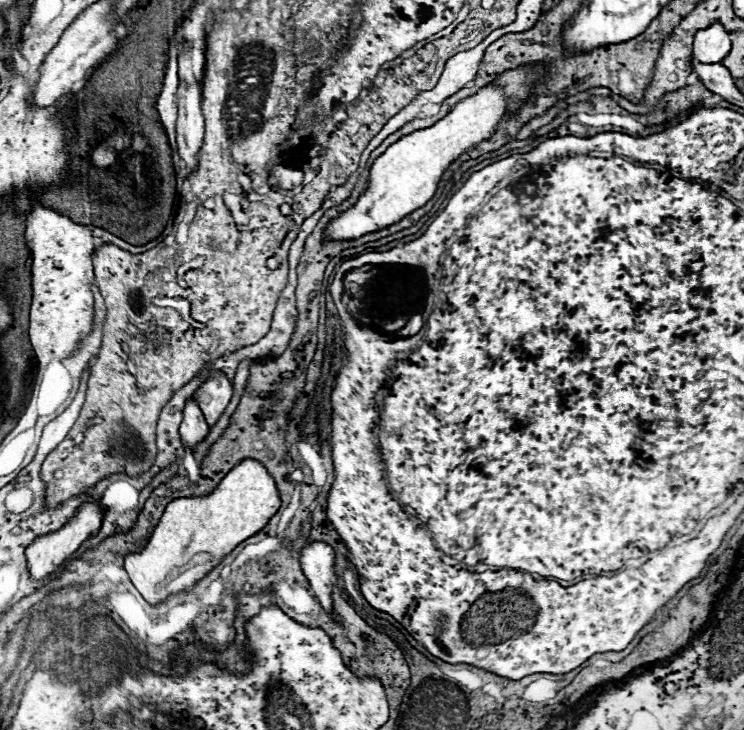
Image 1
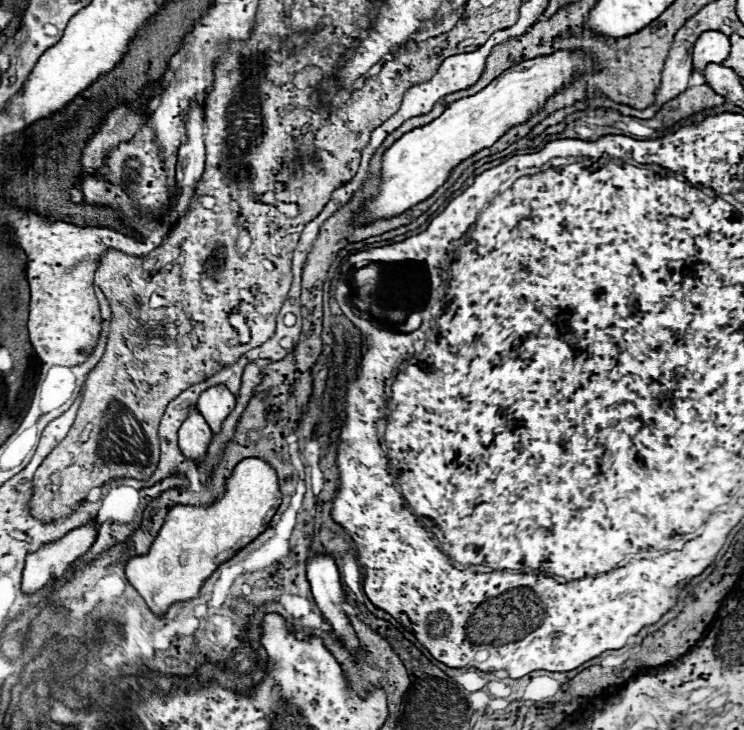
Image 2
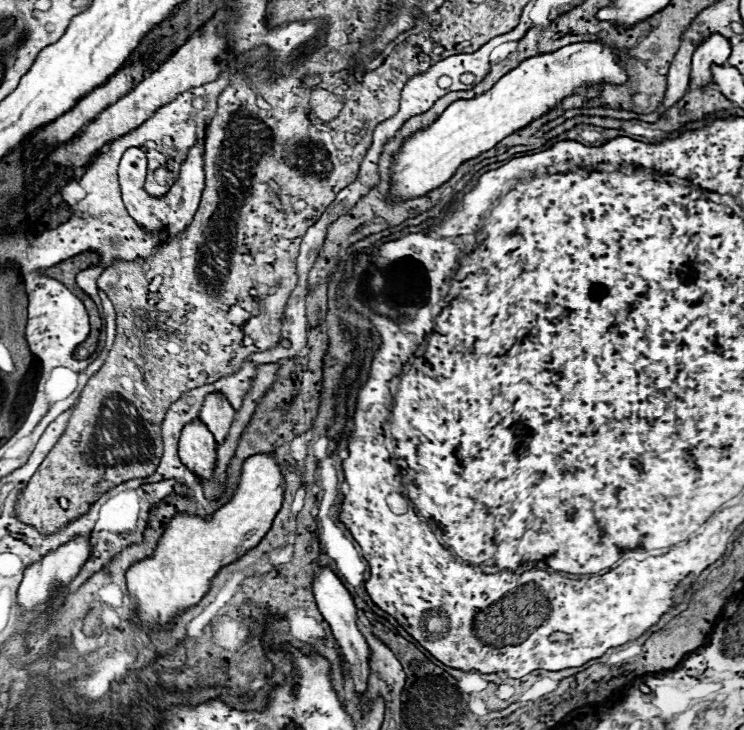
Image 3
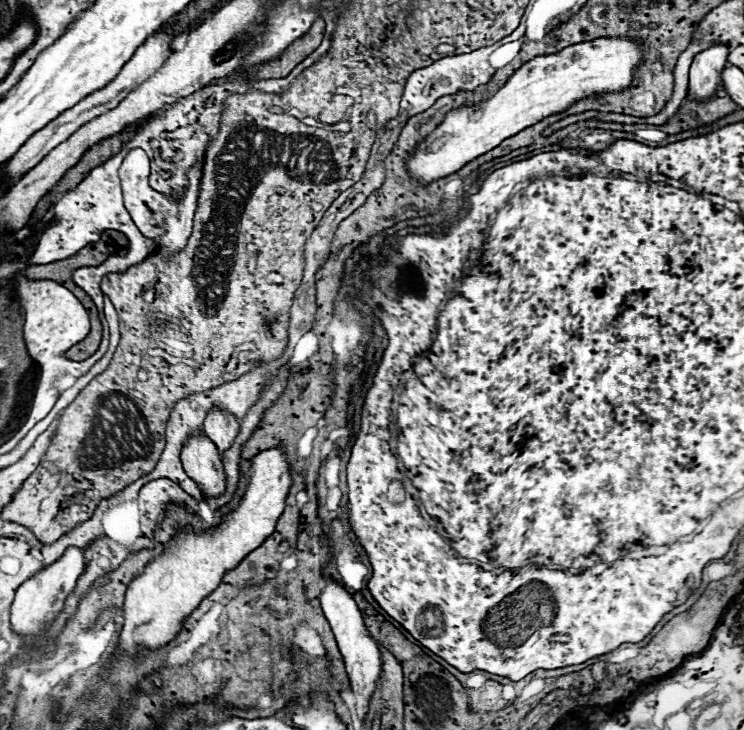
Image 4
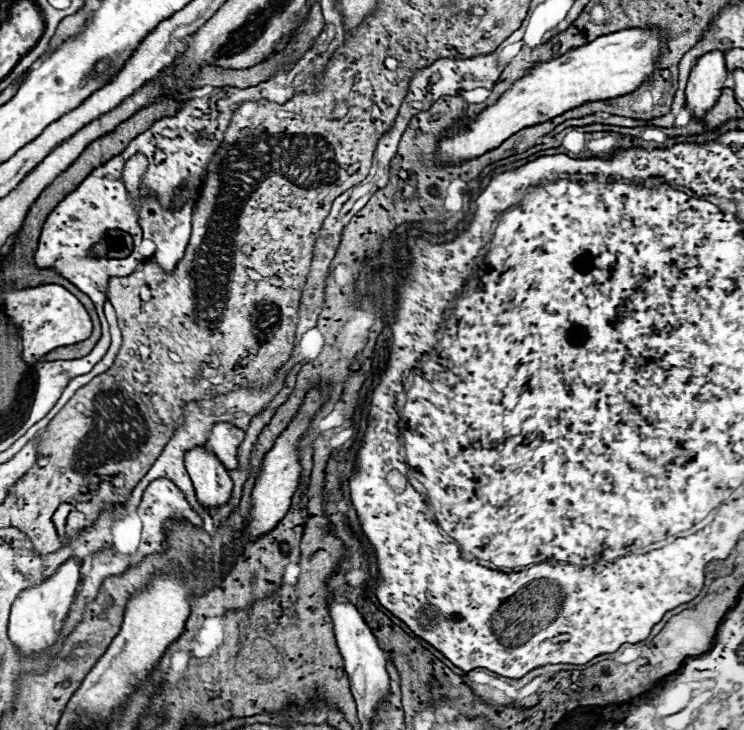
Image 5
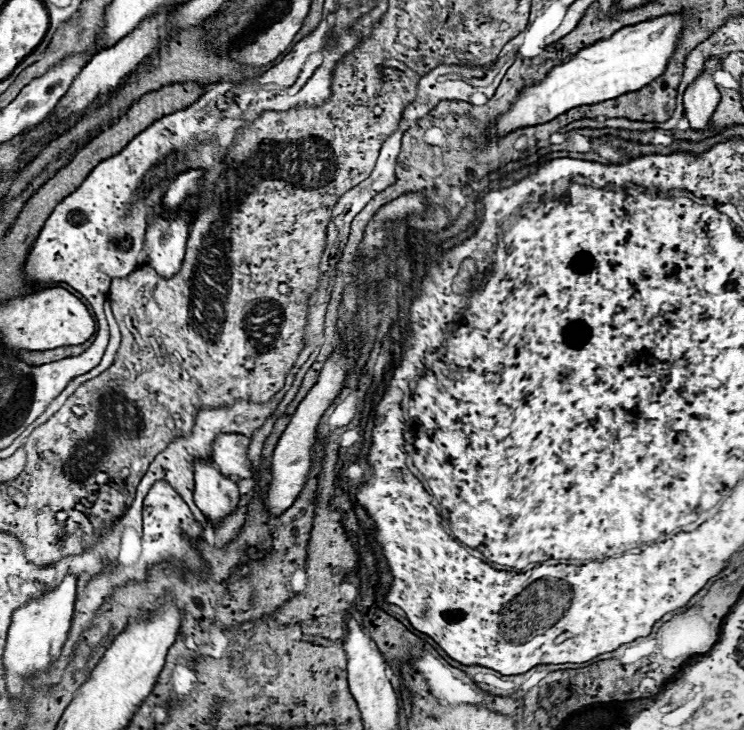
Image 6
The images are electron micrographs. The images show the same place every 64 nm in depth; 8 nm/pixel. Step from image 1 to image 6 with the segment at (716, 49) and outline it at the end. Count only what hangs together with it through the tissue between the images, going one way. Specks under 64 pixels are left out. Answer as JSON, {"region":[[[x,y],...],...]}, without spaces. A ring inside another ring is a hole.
{"region":[[[712,56],[704,62],[704,70],[696,76],[696,80],[684,92],[684,114],[690,120],[694,130],[704,130],[714,108],[720,102],[718,86],[714,84],[714,74],[722,70],[720,58]]]}

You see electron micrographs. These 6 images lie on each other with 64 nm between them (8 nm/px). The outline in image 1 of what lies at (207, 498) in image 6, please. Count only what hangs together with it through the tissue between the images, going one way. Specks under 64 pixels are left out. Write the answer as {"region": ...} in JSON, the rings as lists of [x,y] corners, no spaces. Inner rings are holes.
{"region":[[[192,398],[186,400],[184,410],[182,410],[182,418],[184,418],[182,424],[180,424],[182,442],[184,442],[188,448],[194,448],[200,440],[206,438],[210,426],[206,424],[202,410],[198,408],[198,404],[196,404]]]}

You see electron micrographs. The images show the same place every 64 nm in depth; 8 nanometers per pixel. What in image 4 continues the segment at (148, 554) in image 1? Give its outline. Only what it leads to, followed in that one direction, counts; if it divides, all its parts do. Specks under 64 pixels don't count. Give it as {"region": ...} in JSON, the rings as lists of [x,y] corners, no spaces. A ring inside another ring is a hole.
{"region":[[[280,448],[256,454],[250,464],[246,492],[240,496],[238,506],[224,514],[222,522],[214,528],[200,532],[192,532],[188,528],[178,530],[162,554],[150,560],[144,570],[132,578],[126,590],[120,648],[136,654],[138,646],[156,650],[168,644],[182,628],[182,620],[220,584],[222,574],[232,570],[274,532],[276,520],[284,512],[290,484],[290,468]]]}

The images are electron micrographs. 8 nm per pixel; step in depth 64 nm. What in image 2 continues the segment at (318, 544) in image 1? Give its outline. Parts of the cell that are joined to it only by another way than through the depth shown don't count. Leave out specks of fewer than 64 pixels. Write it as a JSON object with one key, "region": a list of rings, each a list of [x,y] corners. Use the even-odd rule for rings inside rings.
{"region":[[[314,554],[306,560],[306,574],[312,586],[314,600],[326,620],[332,624],[340,640],[350,652],[358,650],[358,640],[346,612],[342,610],[346,596],[340,586],[340,574],[330,554]]]}

